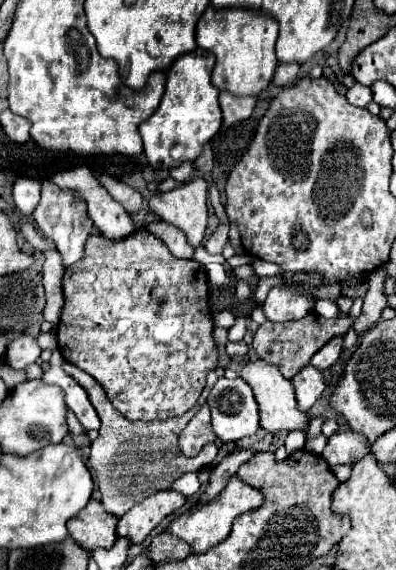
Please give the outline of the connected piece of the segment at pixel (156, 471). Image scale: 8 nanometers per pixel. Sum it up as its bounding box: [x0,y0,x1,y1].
[65,363,217,517]

